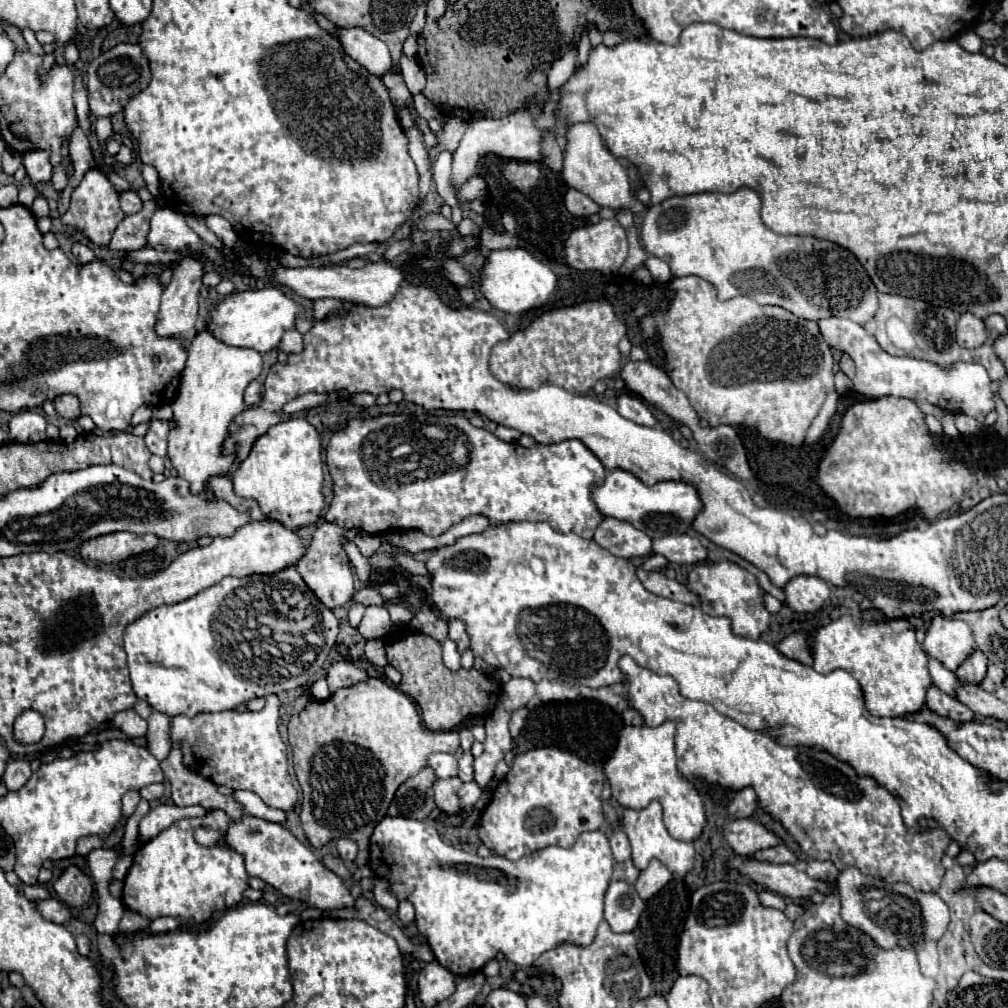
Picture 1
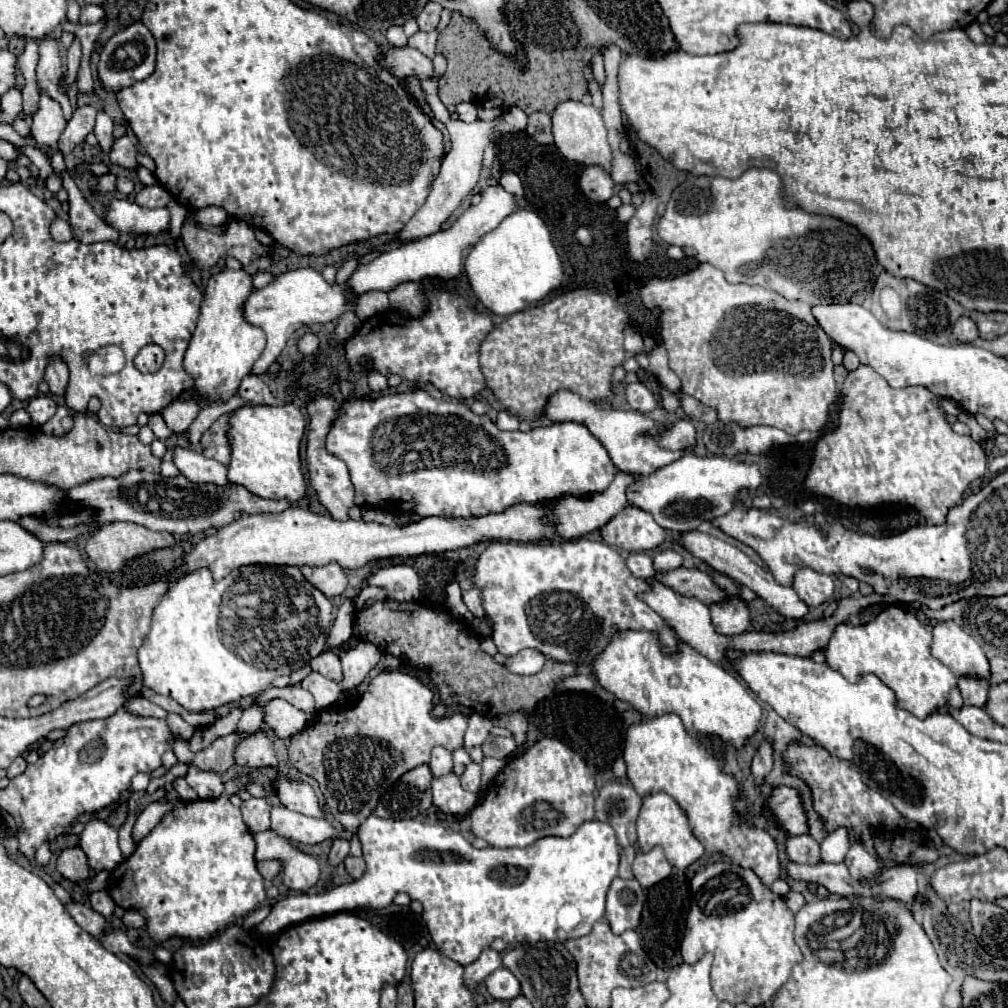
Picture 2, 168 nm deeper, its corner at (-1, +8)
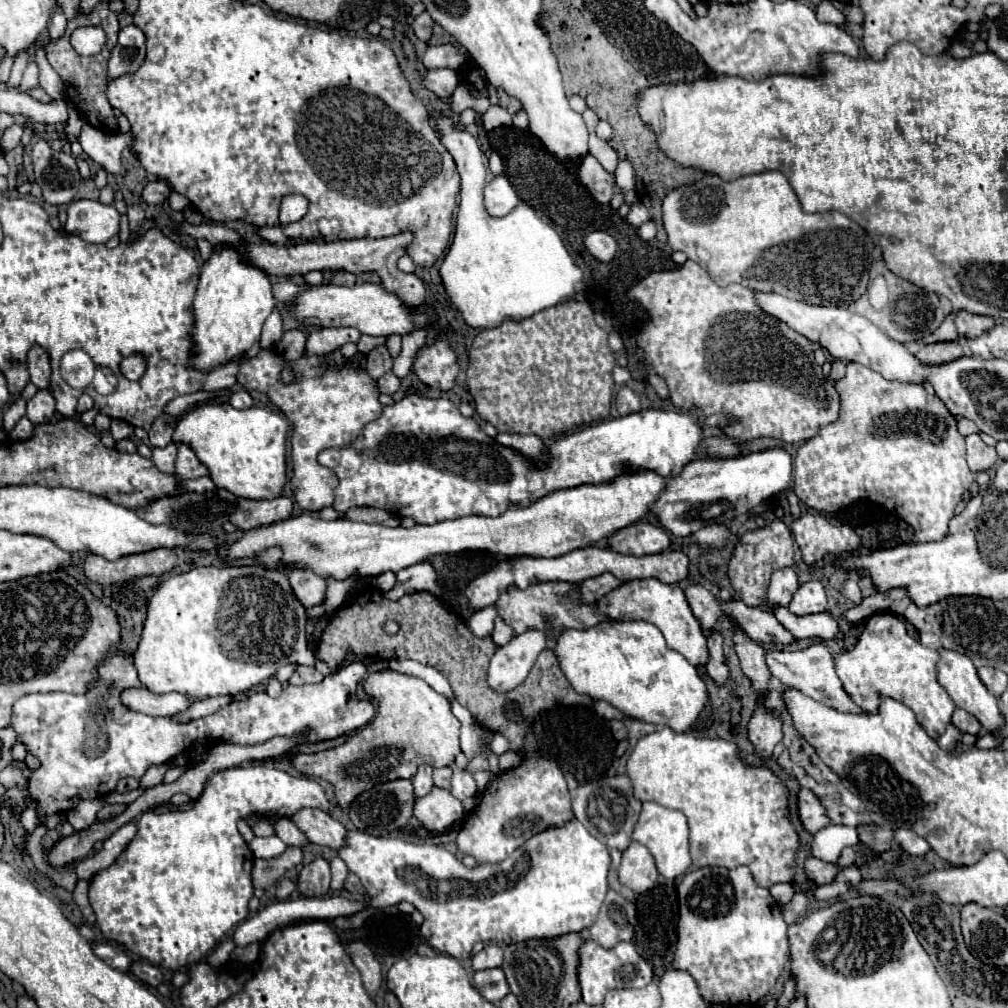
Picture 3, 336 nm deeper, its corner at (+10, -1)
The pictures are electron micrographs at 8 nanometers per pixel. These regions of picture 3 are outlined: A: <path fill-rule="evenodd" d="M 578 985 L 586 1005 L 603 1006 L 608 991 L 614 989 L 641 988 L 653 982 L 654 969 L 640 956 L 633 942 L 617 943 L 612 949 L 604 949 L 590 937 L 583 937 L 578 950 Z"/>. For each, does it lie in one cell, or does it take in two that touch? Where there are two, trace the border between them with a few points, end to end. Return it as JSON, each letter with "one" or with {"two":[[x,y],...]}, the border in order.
{"A":"one"}

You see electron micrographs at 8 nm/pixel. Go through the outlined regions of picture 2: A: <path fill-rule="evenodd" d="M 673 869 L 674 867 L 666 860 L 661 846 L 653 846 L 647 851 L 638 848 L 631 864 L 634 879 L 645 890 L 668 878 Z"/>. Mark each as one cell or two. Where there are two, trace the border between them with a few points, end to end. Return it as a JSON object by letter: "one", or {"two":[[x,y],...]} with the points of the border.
{"A":"one"}

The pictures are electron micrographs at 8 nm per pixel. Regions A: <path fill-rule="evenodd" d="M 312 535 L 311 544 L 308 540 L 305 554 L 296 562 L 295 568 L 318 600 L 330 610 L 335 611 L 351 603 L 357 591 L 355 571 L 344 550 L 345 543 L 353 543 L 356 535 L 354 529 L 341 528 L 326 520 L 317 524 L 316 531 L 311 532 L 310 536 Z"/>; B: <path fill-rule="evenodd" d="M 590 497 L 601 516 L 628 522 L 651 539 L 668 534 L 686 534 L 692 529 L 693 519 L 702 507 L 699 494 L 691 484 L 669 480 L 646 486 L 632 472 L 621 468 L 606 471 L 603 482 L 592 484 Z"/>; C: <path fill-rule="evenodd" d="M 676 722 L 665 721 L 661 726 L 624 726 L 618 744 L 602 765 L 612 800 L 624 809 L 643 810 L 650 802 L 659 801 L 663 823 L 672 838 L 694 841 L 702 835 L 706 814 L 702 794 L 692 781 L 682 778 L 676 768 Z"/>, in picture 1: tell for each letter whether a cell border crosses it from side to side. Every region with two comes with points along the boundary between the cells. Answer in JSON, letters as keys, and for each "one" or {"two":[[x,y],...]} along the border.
{"A":"one","B":"one","C":"one"}

